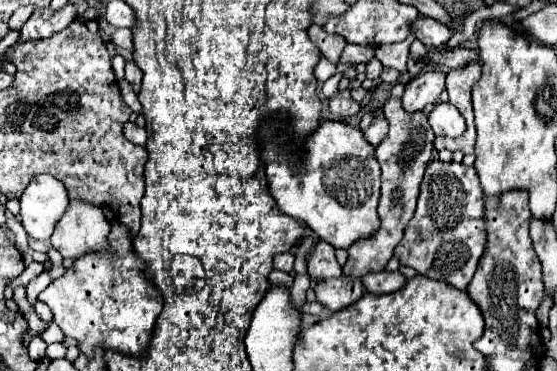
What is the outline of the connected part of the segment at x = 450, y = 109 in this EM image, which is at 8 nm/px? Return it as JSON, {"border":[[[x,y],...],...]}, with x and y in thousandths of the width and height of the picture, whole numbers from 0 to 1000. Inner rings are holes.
{"border":[[[794,275],[786,280],[768,318],[776,350],[783,367],[797,367],[797,356],[808,356],[811,372],[829,367],[829,356],[837,356],[837,334],[829,307],[808,280],[808,275]]]}

